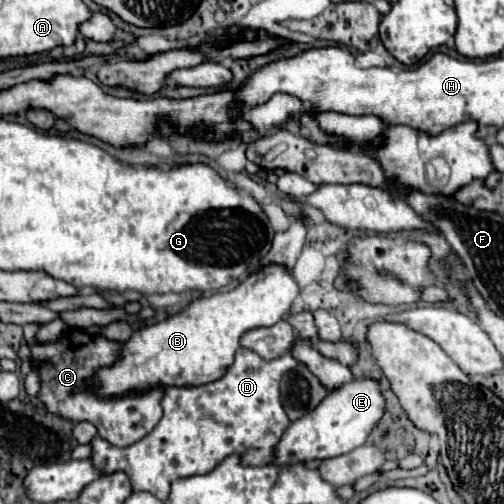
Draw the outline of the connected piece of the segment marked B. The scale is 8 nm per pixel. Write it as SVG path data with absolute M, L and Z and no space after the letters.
M270 265L240 281L238 287L230 293L214 293L210 297L196 299L182 313L172 315L156 325L134 331L134 335L126 341L126 353L122 353L122 361L118 361L114 369L106 369L106 373L102 373L102 389L106 389L106 393L122 393L122 389L134 389L134 385L154 385L154 381L162 381L162 385L166 387L200 385L206 381L214 381L222 377L226 367L232 363L244 331L278 323L288 313L298 293L300 289L294 277L286 273L286 269L282 269L280 265Z

